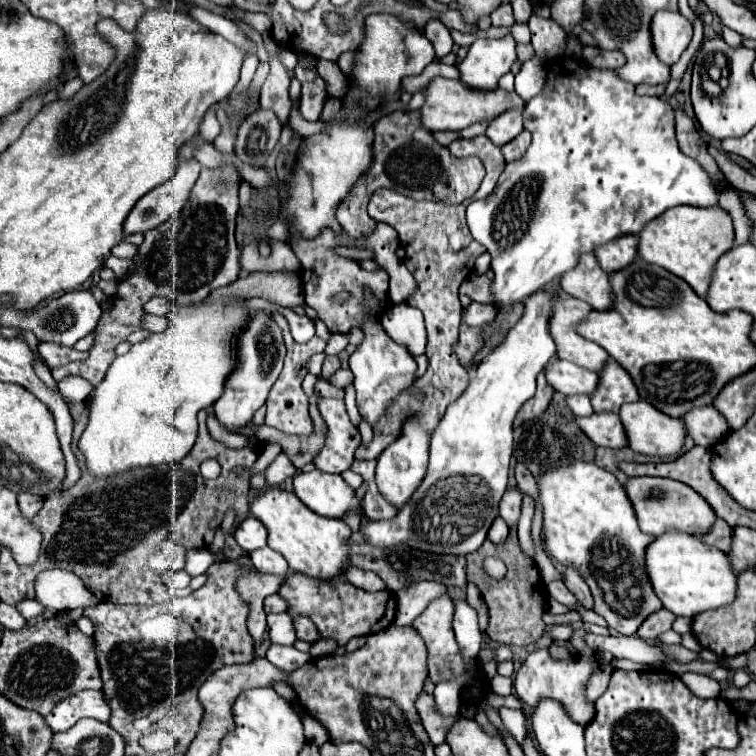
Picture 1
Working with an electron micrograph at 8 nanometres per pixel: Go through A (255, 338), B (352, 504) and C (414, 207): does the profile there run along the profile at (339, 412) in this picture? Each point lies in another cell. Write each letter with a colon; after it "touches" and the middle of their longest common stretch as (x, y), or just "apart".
A: apart
B: touches (327, 471)
C: touches (356, 450)

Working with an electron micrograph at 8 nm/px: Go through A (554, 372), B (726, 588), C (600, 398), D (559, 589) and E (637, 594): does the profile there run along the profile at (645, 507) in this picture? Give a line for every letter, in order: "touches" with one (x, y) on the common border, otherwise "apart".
A: apart
B: touches (680, 531)
C: apart
D: apart
E: touches (636, 514)

